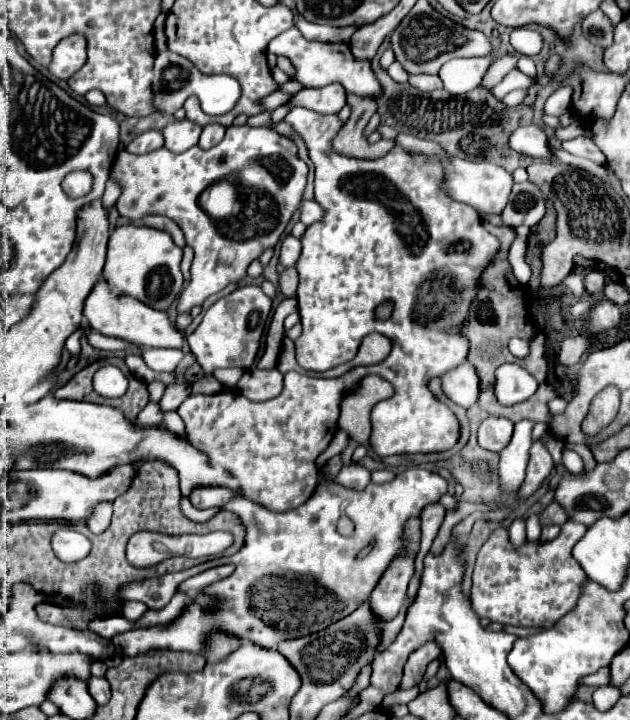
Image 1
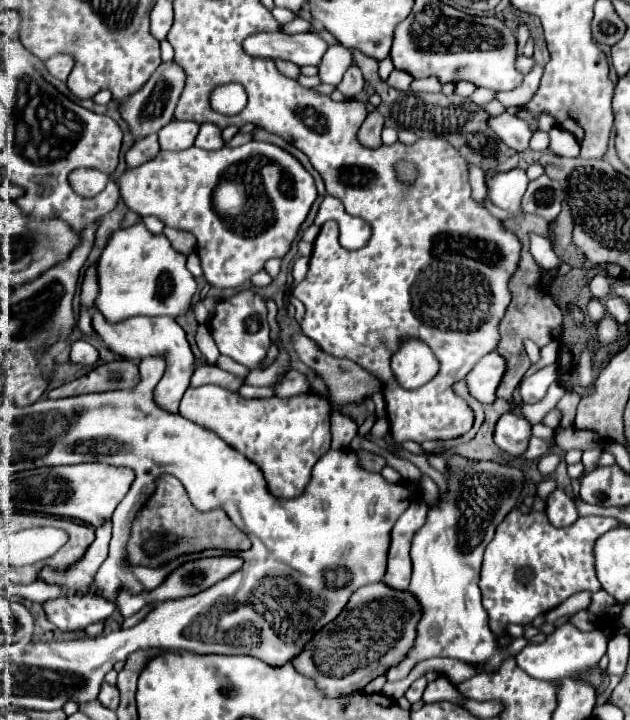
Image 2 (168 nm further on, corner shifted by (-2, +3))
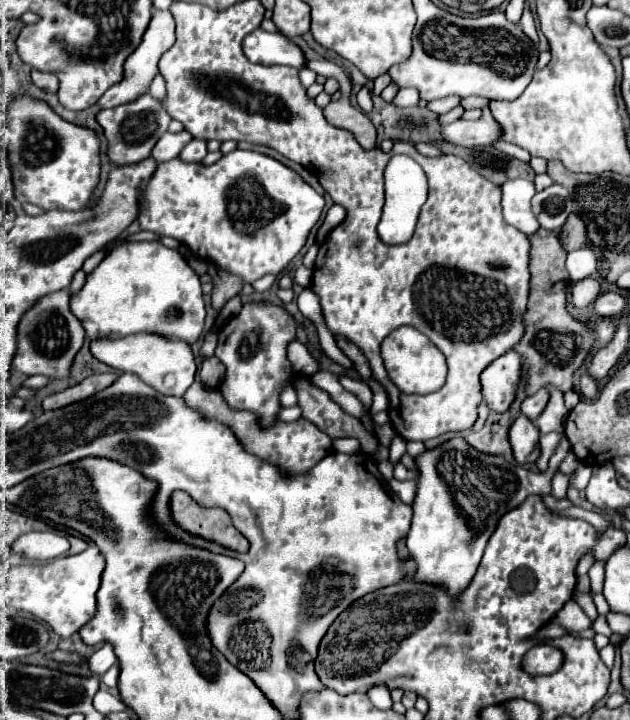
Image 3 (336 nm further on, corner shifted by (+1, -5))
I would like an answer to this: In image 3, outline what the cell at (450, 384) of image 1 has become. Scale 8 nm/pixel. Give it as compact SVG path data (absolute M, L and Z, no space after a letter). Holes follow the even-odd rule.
M513 350L505 352L497 360L493 360L489 368L485 368L485 372L481 374L481 396L489 410L505 412L511 406L519 382L519 372L521 358Z

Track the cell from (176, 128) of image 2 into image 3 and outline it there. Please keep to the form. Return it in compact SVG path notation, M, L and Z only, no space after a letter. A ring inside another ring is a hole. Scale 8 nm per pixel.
M181 130L177 134L171 134L171 132L165 132L159 142L155 144L153 148L153 158L157 162L167 162L175 156L179 156L179 152L193 140L193 136L187 132L187 130Z

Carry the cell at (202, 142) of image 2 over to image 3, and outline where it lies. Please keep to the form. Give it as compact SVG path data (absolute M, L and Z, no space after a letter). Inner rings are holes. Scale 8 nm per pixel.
M193 140L191 144L187 144L183 148L183 152L179 154L179 158L189 160L189 162L201 162L207 154L207 142L205 140Z

